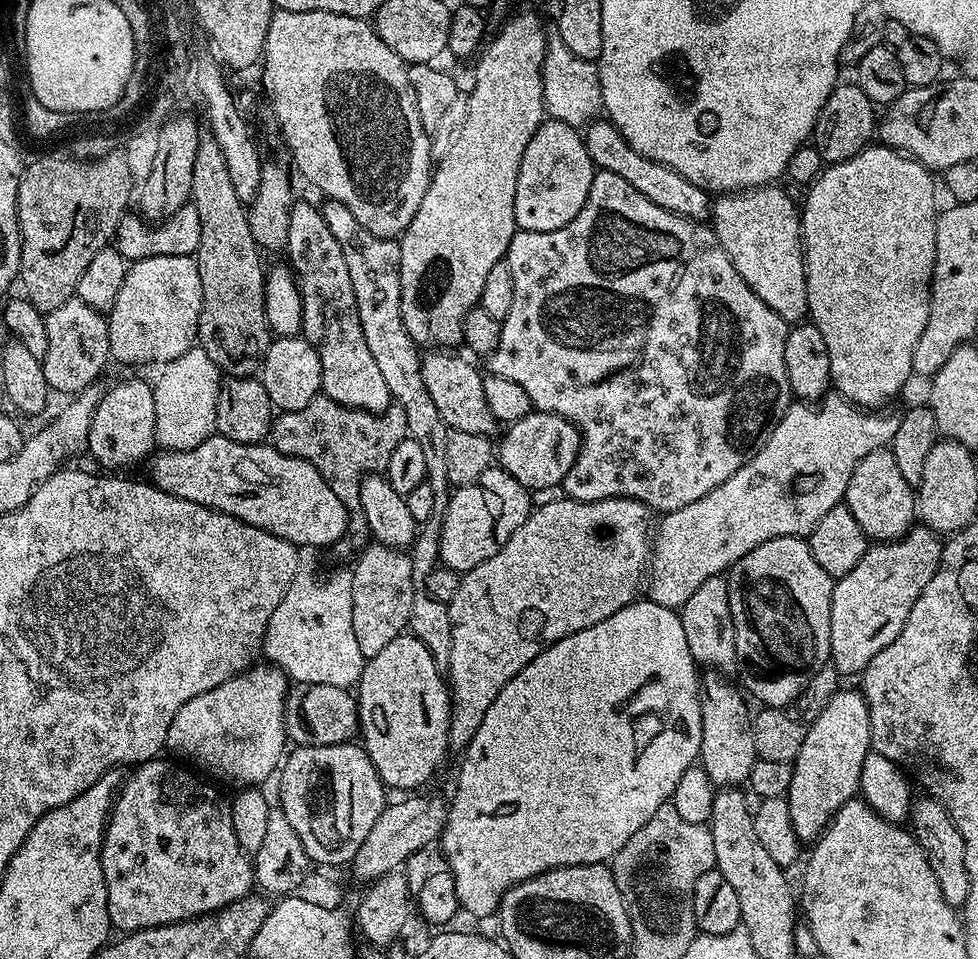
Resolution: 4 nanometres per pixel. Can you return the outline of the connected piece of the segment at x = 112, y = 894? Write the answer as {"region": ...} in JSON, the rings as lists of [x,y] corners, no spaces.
{"region":[[[164,758],[133,767],[132,777],[121,783],[108,813],[100,865],[108,891],[108,917],[112,928],[121,928],[121,933],[141,932],[143,928],[215,914],[253,891],[254,864],[236,837],[231,803],[220,797],[219,787],[203,784],[195,771],[184,768],[175,768]]]}

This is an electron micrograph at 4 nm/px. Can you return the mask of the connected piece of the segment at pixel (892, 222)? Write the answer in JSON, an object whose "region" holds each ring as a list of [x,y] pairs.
{"region":[[[869,146],[854,158],[846,162],[827,165],[816,179],[807,185],[808,193],[802,200],[802,243],[804,246],[804,273],[806,274],[806,290],[808,291],[808,316],[811,323],[822,330],[822,338],[826,338],[826,346],[830,350],[831,387],[845,400],[865,410],[880,410],[888,404],[904,388],[908,379],[913,379],[912,359],[914,346],[918,346],[918,338],[922,338],[922,330],[926,330],[926,322],[930,314],[930,298],[932,297],[932,275],[936,261],[936,184],[933,173],[921,166],[911,156],[903,152],[895,152],[887,146]]]}

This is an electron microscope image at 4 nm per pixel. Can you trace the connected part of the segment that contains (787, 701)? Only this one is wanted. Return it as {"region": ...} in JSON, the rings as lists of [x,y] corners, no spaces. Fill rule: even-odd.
{"region":[[[779,536],[770,542],[762,542],[762,546],[750,550],[750,554],[746,554],[739,562],[732,565],[726,579],[730,594],[730,614],[734,618],[734,630],[736,631],[738,673],[740,672],[741,678],[744,679],[743,687],[753,701],[755,701],[754,699],[761,700],[759,702],[761,705],[770,708],[787,709],[803,692],[804,687],[810,682],[810,678],[814,678],[814,674],[818,670],[825,668],[832,655],[830,650],[830,606],[832,605],[833,577],[828,576],[826,570],[822,570],[822,566],[818,566],[818,562],[814,562],[814,554],[810,550],[807,539],[799,536]]]}

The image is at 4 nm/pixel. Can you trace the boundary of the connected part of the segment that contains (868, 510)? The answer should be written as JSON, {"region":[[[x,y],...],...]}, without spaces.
{"region":[[[881,450],[866,454],[858,466],[854,466],[854,474],[850,478],[850,486],[846,486],[843,503],[848,505],[850,514],[868,533],[872,542],[887,542],[901,539],[910,525],[917,519],[917,493],[910,490],[906,478],[900,476],[898,462],[892,460],[891,451]]]}

